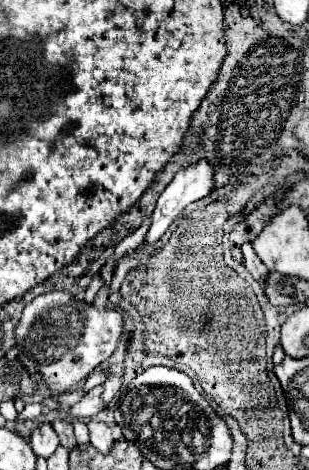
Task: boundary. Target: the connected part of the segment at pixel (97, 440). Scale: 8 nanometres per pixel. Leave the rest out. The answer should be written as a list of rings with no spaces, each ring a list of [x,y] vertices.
[[[92,419],[88,423],[88,431],[90,431],[90,443],[100,453],[106,453],[106,449],[110,449],[110,445],[114,445],[114,433],[106,423],[100,423],[100,421]]]

